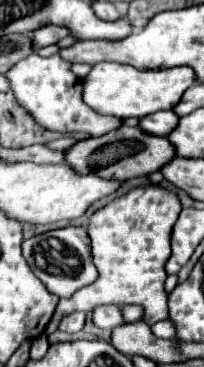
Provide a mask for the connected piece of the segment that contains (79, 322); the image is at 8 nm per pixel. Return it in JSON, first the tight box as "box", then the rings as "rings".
{"box":[59,312,85,334],"rings":[[[75,312],[75,314],[61,320],[59,330],[73,334],[73,332],[79,332],[83,328],[83,324],[85,324],[85,312]]]}

